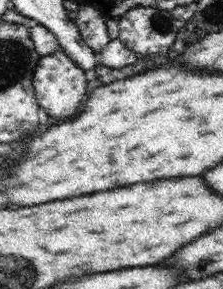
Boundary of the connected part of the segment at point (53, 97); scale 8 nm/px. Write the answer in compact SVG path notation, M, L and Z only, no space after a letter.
M59 48L51 54L40 56L35 67L32 83L37 96L36 102L49 116L71 118L77 112L79 104L83 102L87 78L85 77L85 71L70 59L62 48Z

